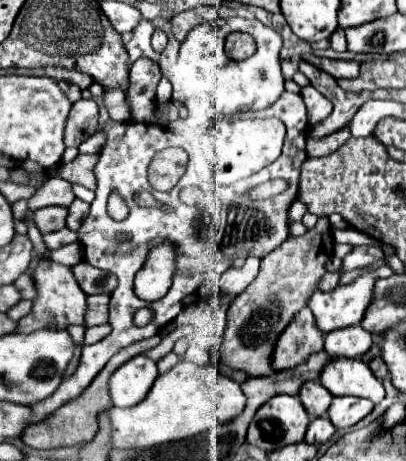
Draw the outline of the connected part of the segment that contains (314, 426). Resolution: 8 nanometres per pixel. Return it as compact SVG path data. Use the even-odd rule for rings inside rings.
M316 417L310 421L308 425L308 431L306 431L306 437L304 441L308 443L314 443L314 445L322 445L326 441L330 441L330 437L334 435L336 427L332 425L332 421L328 421L328 417Z

